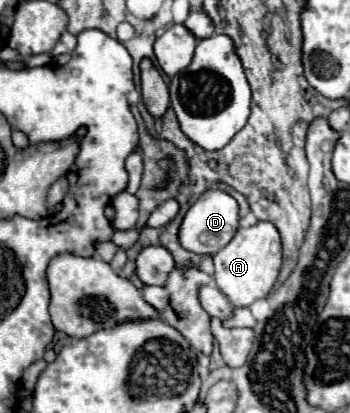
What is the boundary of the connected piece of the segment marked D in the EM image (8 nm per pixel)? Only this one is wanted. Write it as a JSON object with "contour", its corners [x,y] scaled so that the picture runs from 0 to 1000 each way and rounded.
{"contour":[[[589,460],[571,470],[571,479],[549,494],[549,504],[531,513],[520,547],[514,547],[514,591],[560,615],[617,615],[629,600],[640,600],[674,567],[680,552],[680,489],[634,460]]]}

